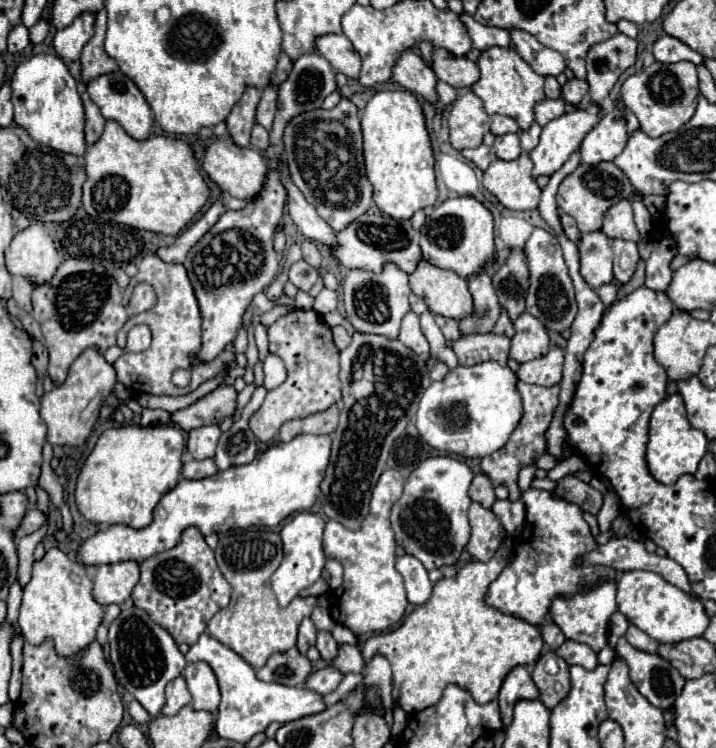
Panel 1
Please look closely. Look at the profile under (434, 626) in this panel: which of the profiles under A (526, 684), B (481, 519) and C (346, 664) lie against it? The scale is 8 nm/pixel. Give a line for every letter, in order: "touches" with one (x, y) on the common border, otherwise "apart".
A: touches (507, 675)
B: touches (476, 559)
C: touches (362, 654)

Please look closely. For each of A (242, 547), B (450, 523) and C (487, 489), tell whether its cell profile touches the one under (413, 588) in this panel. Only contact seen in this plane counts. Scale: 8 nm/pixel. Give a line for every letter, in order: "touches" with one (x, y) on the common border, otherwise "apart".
A: apart
B: touches (418, 559)
C: apart

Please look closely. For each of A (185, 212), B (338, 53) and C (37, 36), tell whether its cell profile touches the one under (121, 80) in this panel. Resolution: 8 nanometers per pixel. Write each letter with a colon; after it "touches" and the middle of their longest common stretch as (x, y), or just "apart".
A: touches (127, 132)
B: apart
C: apart

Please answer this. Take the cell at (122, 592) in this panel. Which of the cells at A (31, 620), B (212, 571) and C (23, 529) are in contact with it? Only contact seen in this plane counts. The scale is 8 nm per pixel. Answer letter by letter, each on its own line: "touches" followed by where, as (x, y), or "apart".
A: touches (92, 592)
B: touches (136, 582)
C: apart

